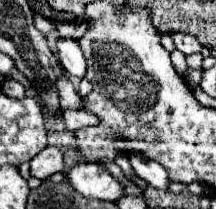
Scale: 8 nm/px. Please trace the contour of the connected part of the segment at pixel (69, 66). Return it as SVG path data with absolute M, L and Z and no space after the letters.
M59 38L55 46L57 46L57 52L59 52L59 62L65 68L65 72L69 72L71 76L83 78L87 64L85 64L85 58L83 58L79 44L75 40Z

